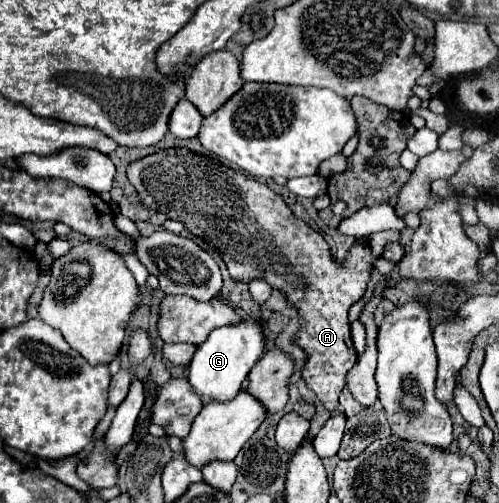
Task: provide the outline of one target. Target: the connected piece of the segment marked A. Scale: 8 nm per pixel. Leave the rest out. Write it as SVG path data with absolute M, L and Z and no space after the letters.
M190 149L156 151L128 165L128 181L134 185L140 201L148 209L164 213L168 219L180 221L192 235L204 239L210 247L214 247L228 265L232 279L242 283L262 279L272 289L278 289L286 297L288 305L294 307L300 315L300 329L294 335L294 343L302 347L308 357L302 367L302 379L306 381L308 389L316 393L324 409L334 411L338 407L338 395L344 389L344 377L358 359L358 353L350 337L348 309L366 293L374 261L388 243L400 241L400 231L382 231L358 239L340 265L330 255L330 247L324 241L324 237L310 225L306 225L302 219L298 219L280 195L276 195L264 183L250 179L240 171L224 167L220 161L212 157L194 153Z

